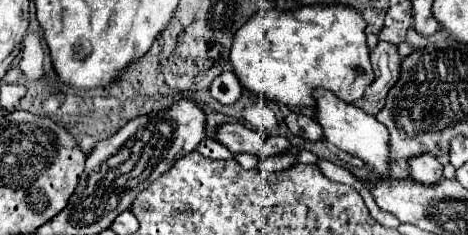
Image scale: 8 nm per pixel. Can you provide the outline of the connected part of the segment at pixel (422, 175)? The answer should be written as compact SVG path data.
M431 153L411 157L409 169L411 169L411 177L419 183L435 183L435 179L441 179L441 175L443 175L441 173L443 165Z

